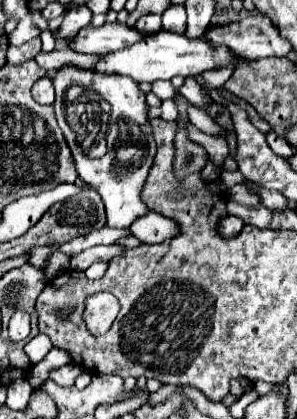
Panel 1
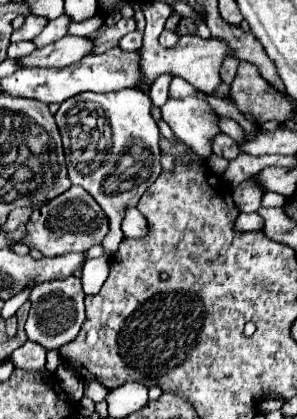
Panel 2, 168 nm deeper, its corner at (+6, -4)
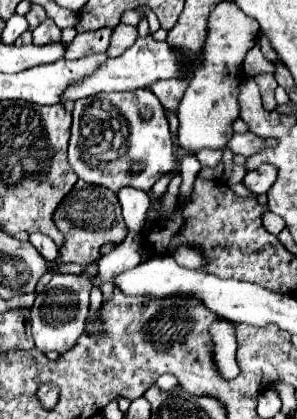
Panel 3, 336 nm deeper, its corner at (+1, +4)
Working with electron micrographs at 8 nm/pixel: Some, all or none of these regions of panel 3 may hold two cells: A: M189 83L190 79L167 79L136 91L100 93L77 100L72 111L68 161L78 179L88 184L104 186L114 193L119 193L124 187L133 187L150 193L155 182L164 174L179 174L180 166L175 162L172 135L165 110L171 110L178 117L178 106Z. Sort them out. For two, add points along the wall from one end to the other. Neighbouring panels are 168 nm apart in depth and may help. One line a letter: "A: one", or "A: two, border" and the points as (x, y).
A: two, border (148, 88), (158, 99), (165, 109)

